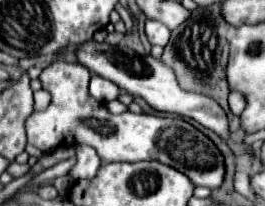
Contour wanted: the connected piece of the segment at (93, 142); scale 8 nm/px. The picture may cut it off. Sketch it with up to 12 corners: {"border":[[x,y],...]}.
{"border":[[55,61],[27,119],[47,153],[89,145],[103,161],[159,161],[217,189],[223,155],[179,117],[113,115],[91,73]]}

